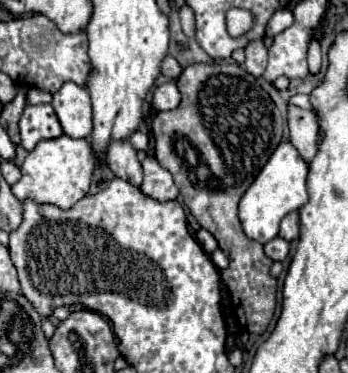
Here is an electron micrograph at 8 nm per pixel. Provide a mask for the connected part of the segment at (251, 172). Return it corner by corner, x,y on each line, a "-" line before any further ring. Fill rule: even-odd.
210,63
210,65
188,65
182,69
182,75
176,81
176,87
182,95
180,107
172,111
156,113
152,119
152,137
154,137
154,157
156,161
168,169
174,177
174,183
202,229
210,231
218,241
218,247
230,259
230,267
220,273
222,283
228,287
232,295
232,303
242,313
244,327
248,333
264,333
272,321
274,305
276,305
276,279
270,275
272,259
266,257
260,243
250,241
242,233
242,225
238,221
238,201
240,195
252,185
254,177
258,177
260,169
266,165
274,149
284,141
284,125
282,115
276,109
270,95
262,89
256,77
238,67
236,63

